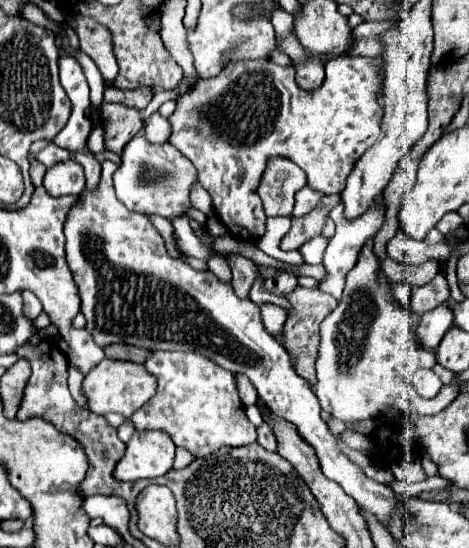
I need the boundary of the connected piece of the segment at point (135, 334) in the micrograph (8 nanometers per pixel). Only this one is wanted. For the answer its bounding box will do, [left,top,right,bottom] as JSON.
[65,160,405,526]

